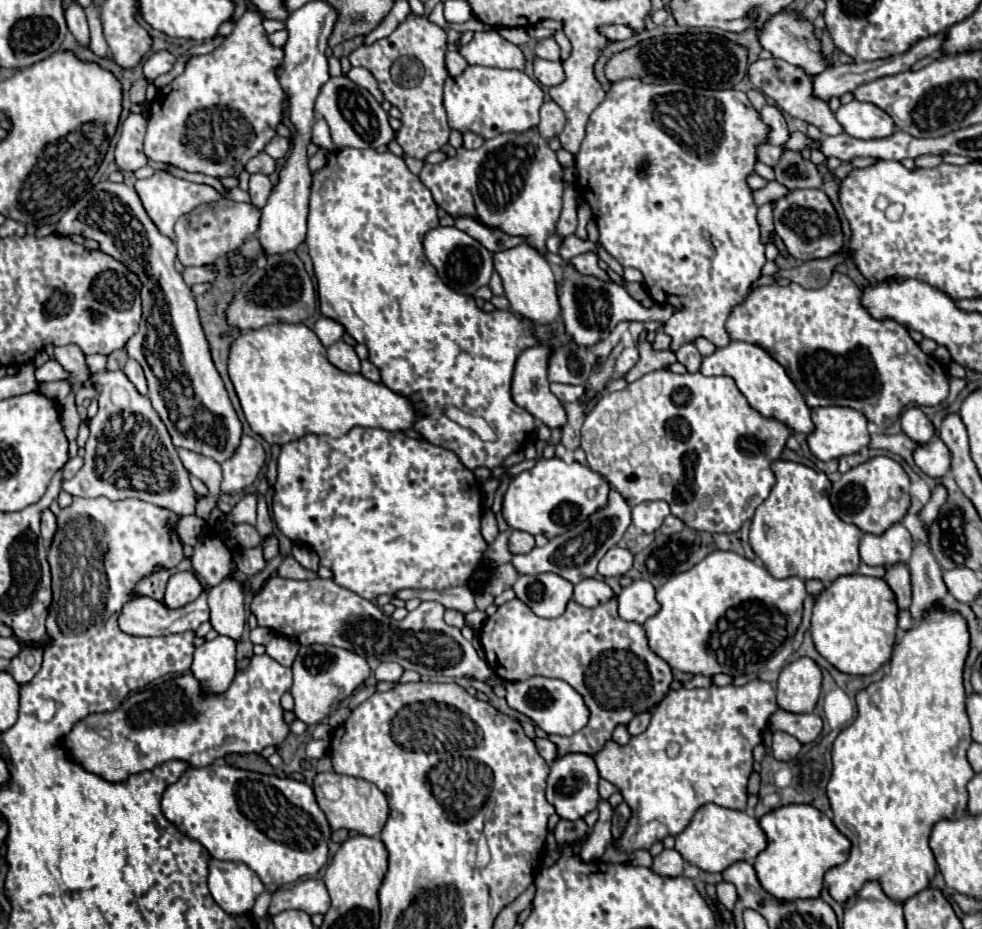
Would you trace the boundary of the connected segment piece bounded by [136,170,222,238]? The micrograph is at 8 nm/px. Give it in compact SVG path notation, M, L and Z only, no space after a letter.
M154 172L154 176L146 178L146 180L136 180L136 192L150 216L150 220L156 224L156 228L168 236L168 238L174 238L174 224L180 216L188 214L190 210L194 210L196 206L200 204L206 204L206 202L216 202L216 200L222 200L222 194L216 192L212 186L206 186L206 184L194 184L194 182L186 182L182 178L176 178L176 176L170 176L168 172Z

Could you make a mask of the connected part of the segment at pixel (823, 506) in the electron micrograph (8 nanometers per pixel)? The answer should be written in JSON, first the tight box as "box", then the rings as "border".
{"box":[748,460,860,584],"border":[[[776,460],[772,464],[776,484],[770,496],[756,508],[748,544],[774,578],[816,578],[824,584],[844,574],[856,574],[860,564],[860,528],[842,522],[828,500],[830,480],[808,466]]]}

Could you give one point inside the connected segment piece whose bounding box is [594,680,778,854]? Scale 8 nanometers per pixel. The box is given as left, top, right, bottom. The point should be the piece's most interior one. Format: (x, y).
(698, 748)

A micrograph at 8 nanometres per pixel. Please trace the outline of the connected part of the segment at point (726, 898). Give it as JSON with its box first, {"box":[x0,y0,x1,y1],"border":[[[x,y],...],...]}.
{"box":[716,882,736,910],"border":[[[720,882],[720,884],[716,884],[716,892],[718,892],[718,900],[728,910],[732,910],[732,906],[736,902],[736,888],[732,884],[728,884],[728,882]]]}

